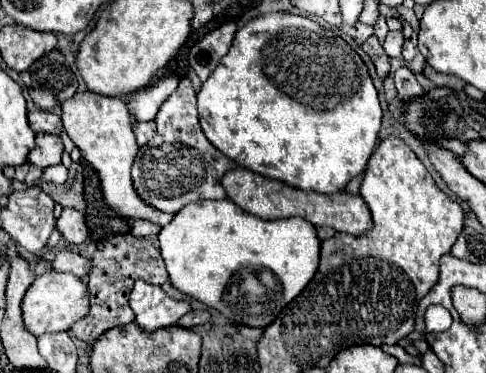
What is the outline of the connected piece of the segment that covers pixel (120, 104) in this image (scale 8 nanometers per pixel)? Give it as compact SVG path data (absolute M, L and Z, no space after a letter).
M78 91L76 97L70 97L68 101L60 103L60 115L64 121L64 131L82 151L82 157L96 169L102 183L104 201L108 203L110 209L114 209L122 217L148 219L162 227L168 225L168 221L172 221L174 217L172 213L162 213L146 205L140 197L136 197L130 179L130 167L138 153L138 145L132 133L132 119L128 117L126 103L120 97L106 97L92 91Z

